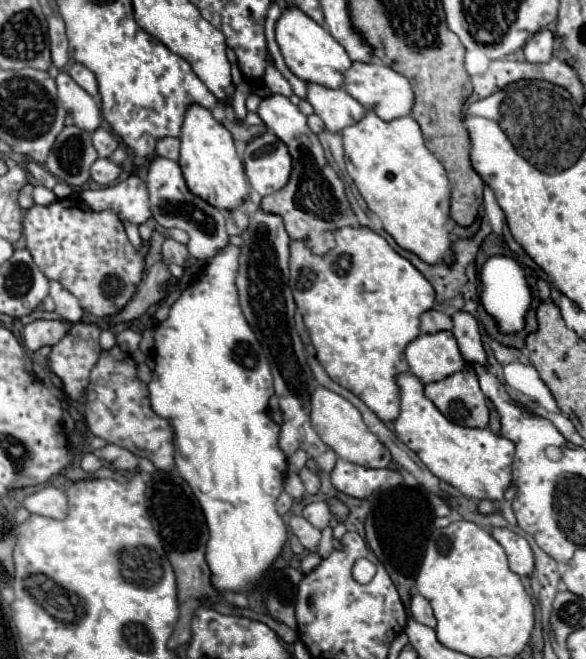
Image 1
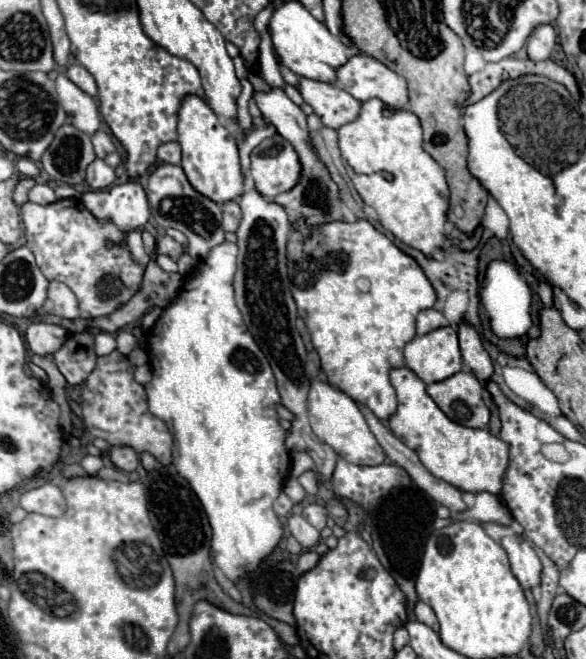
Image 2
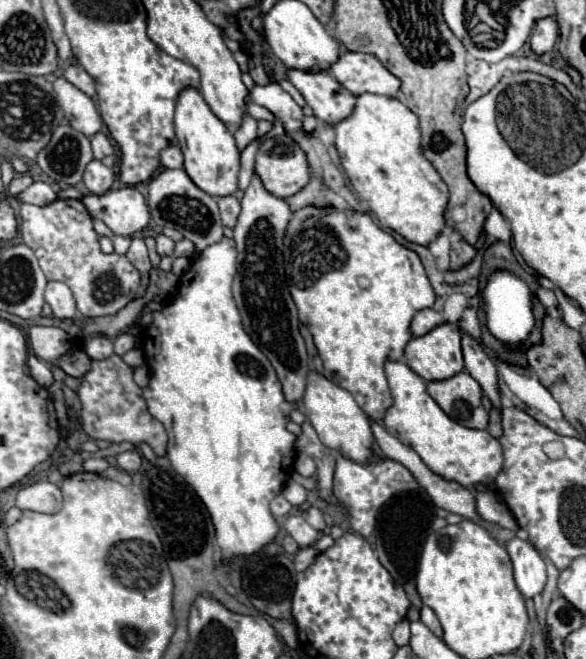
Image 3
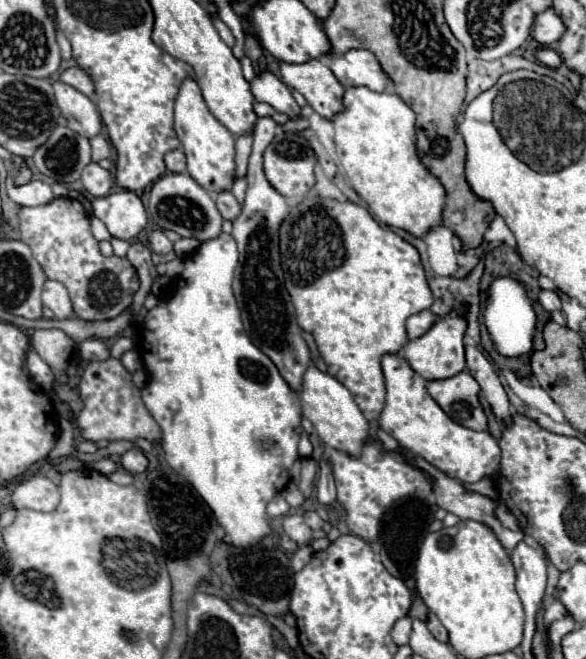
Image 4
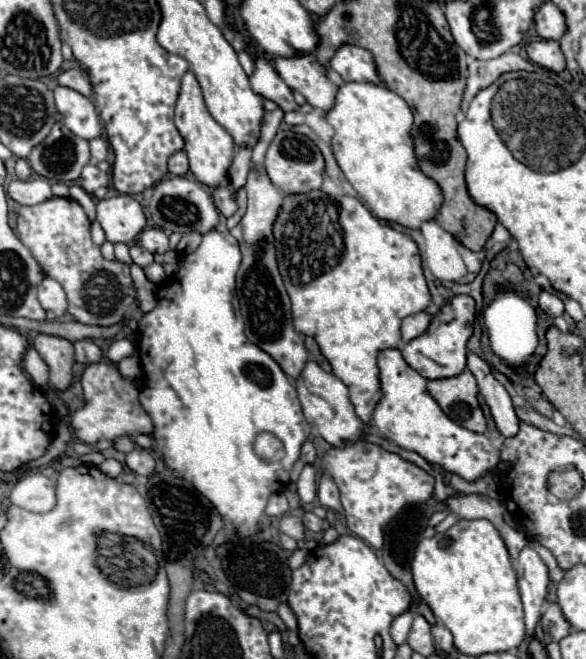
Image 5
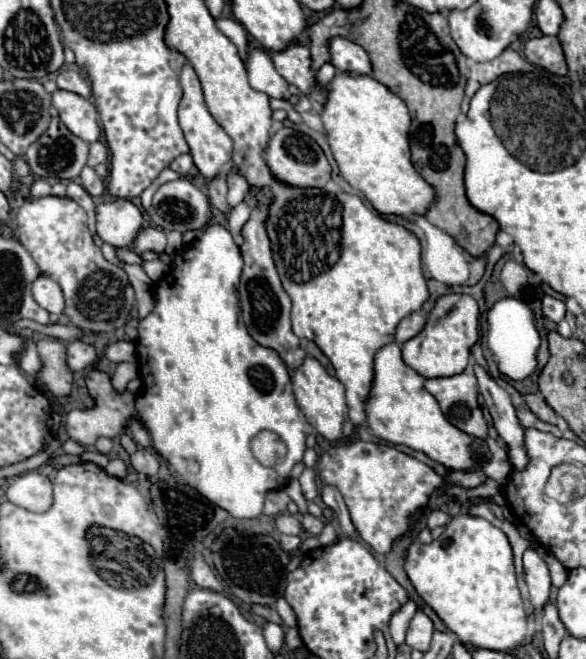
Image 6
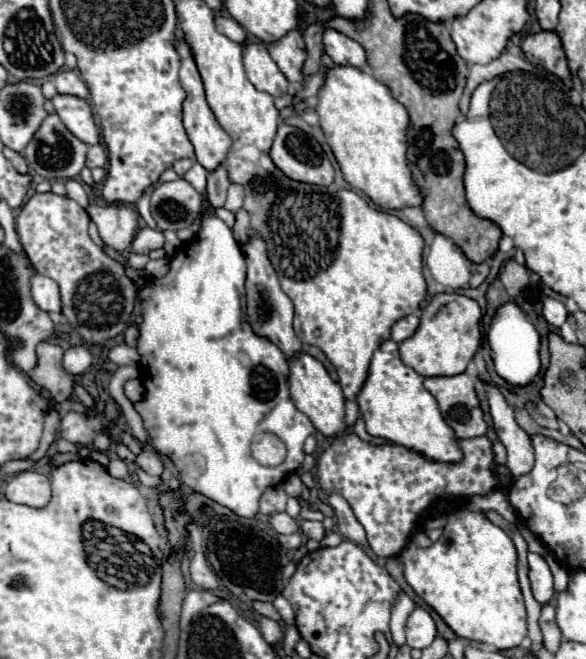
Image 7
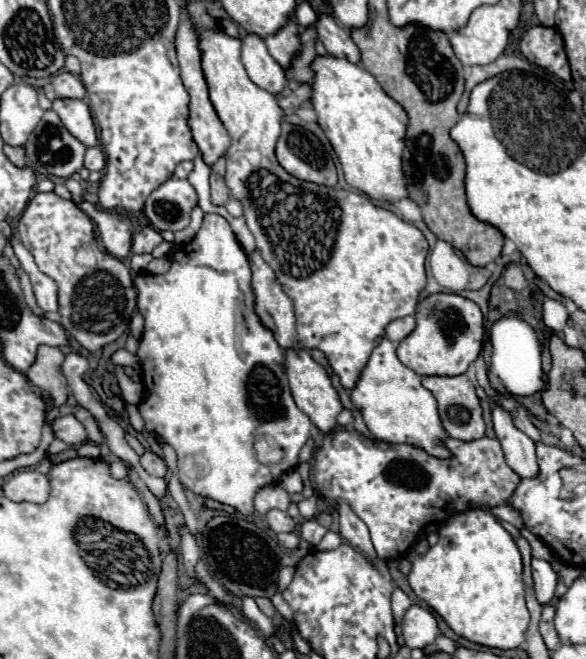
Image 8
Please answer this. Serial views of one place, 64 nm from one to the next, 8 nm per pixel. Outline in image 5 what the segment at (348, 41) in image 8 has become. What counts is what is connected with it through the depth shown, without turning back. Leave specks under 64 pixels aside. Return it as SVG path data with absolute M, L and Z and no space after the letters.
M342 46L330 60L330 68L338 72L344 82L382 82L376 72L374 56L358 46Z

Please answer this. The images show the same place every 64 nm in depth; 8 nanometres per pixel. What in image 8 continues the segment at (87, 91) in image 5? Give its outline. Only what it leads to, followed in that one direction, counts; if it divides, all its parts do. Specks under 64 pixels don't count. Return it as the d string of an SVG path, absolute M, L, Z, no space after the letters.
M60 72L52 78L52 86L58 94L58 98L84 98L86 88L80 82L80 78L72 72Z

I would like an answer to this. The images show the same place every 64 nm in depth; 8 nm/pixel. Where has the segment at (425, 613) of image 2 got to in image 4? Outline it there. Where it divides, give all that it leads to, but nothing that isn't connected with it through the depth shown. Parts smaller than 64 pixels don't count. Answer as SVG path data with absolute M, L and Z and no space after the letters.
M428 612L426 626L428 626L428 630L434 634L436 640L440 640L440 642L448 642L448 632L446 632L446 628L440 624L440 620L438 620L432 612Z

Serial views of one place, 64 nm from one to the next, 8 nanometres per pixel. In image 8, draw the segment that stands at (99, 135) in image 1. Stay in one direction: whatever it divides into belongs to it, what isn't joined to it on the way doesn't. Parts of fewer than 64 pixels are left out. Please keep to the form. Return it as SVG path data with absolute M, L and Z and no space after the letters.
M98 146L88 148L86 158L84 158L84 166L88 170L104 170L104 164L106 164L106 158L104 158L102 148L98 148Z

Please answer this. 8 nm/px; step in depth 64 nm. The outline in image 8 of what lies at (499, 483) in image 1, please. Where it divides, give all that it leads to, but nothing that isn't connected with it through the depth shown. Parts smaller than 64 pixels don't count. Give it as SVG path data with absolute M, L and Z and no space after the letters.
M382 338L382 342L374 348L350 398L364 414L364 422L374 438L388 444L412 444L436 458L452 456L452 452L444 446L446 432L438 416L436 398L420 384L420 376L398 360L396 344L390 340Z

